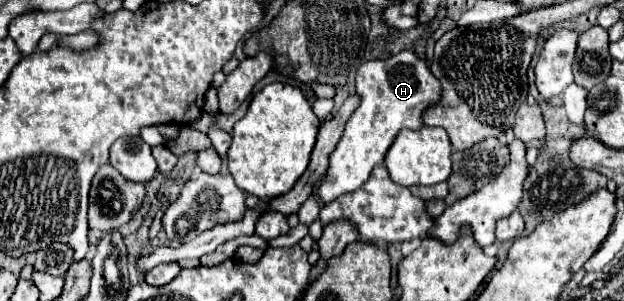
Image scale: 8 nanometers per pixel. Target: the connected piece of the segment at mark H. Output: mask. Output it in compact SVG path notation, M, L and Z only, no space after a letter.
M410 49L384 61L366 61L360 65L356 71L356 89L362 97L360 107L348 119L342 139L330 153L328 171L318 185L318 199L322 205L328 205L332 199L364 185L372 169L384 163L396 135L402 129L420 129L424 125L424 109L440 101L440 83L430 73L428 63L418 59Z

